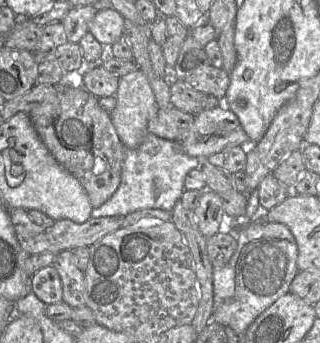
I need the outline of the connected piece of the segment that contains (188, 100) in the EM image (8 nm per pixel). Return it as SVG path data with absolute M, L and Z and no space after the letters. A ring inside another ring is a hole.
M180 80L174 81L170 90L172 105L192 115L219 105L219 99L215 96L197 91Z

